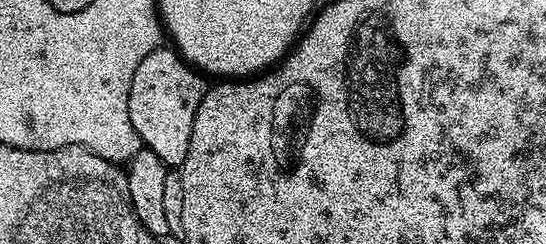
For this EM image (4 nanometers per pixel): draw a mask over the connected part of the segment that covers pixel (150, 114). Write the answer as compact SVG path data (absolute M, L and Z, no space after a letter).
M161 45L142 60L142 65L138 65L138 70L134 72L134 81L130 81L130 125L134 125L141 144L153 151L170 169L179 169L186 161L186 153L190 149L190 133L194 129L194 113L198 113L198 105L206 90L203 78L205 76L185 62L171 46Z

